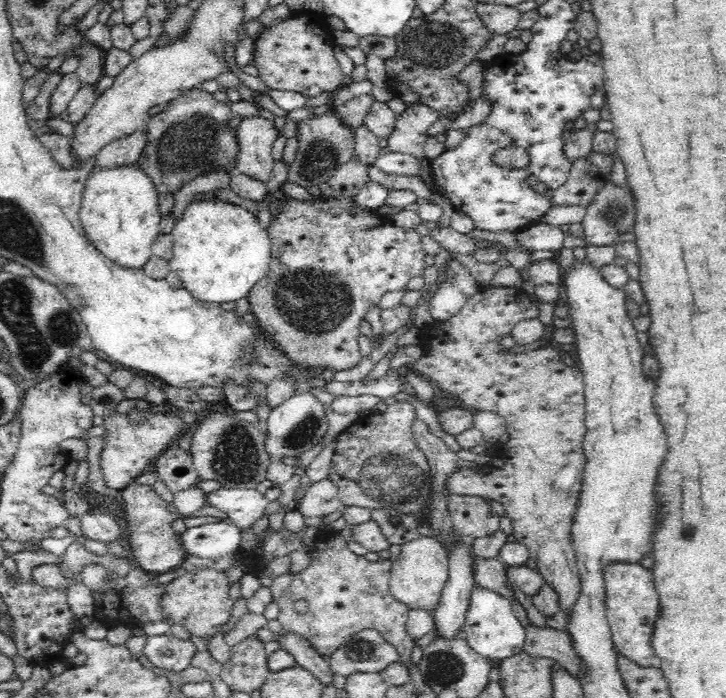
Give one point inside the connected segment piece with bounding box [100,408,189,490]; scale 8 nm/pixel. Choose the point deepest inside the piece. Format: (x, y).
(130, 446)

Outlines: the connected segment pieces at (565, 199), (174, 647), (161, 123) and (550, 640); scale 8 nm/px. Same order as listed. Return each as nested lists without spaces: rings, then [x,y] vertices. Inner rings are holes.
[[[585,157],[571,162],[566,182],[556,190],[547,190],[545,186],[536,185],[538,180],[533,176],[528,176],[526,183],[530,183],[534,189],[539,189],[544,195],[548,195],[552,199],[552,207],[562,205],[586,207],[604,188],[603,183],[607,176],[607,173],[603,173]]]
[[[169,633],[164,636],[148,636],[143,653],[158,668],[184,672],[189,666],[196,646],[190,640],[175,638]]]
[[[200,86],[166,104],[163,111],[148,118],[148,144],[135,162],[149,174],[158,194],[174,193],[191,178],[212,169],[226,169],[234,174],[239,154],[235,129],[228,122],[235,114],[224,99],[201,91]]]
[[[528,623],[525,628],[526,642],[523,648],[530,656],[551,658],[557,664],[565,668],[576,679],[581,677],[582,662],[577,654],[573,652],[571,638],[564,630],[554,628],[540,628],[533,623]]]

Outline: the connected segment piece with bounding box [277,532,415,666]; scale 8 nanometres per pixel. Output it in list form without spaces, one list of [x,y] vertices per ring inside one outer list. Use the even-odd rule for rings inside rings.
[[[336,532],[326,541],[316,541],[311,548],[311,563],[293,575],[290,586],[277,600],[278,621],[285,631],[296,632],[318,649],[321,655],[331,655],[360,630],[376,630],[396,648],[400,663],[409,666],[415,641],[407,634],[408,607],[396,601],[390,593],[392,562],[378,559],[378,572],[370,572],[370,561],[352,553],[342,534]],[[297,600],[306,600],[307,611],[298,614],[293,607]]]

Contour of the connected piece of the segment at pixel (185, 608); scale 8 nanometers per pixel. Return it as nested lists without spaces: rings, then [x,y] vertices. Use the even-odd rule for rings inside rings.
[[[200,568],[194,572],[177,571],[175,578],[168,584],[168,592],[162,594],[162,609],[169,614],[170,624],[184,626],[188,633],[202,637],[216,638],[232,616],[234,601],[228,596],[230,585],[225,572],[213,568]]]

